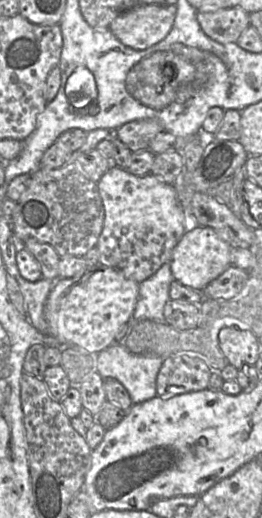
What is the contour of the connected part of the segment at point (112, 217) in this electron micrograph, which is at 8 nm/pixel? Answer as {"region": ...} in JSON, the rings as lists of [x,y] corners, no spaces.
{"region":[[[112,165],[96,183],[105,209],[103,229],[96,245],[99,264],[117,269],[126,278],[141,283],[163,264],[169,263],[173,249],[189,227],[175,188],[151,173],[135,176],[116,165]]]}

